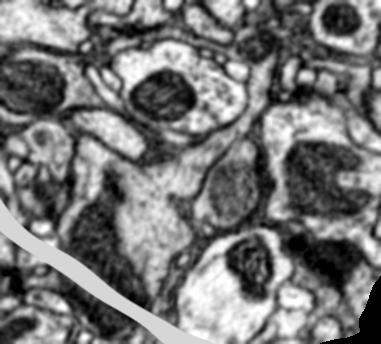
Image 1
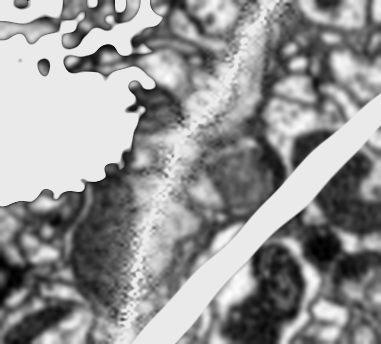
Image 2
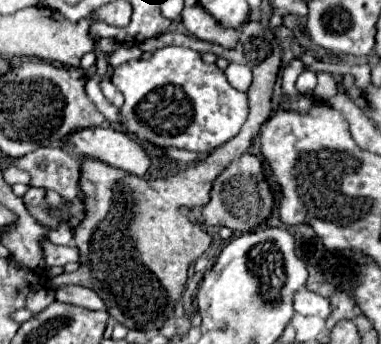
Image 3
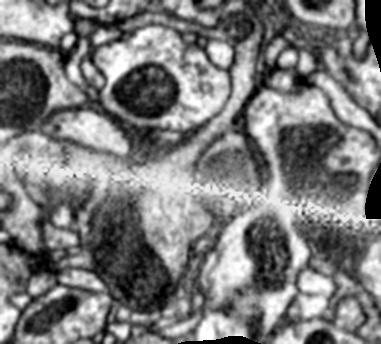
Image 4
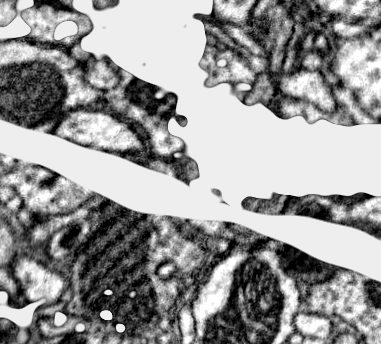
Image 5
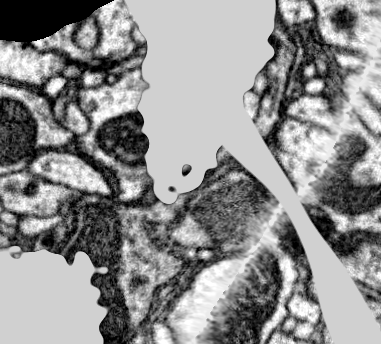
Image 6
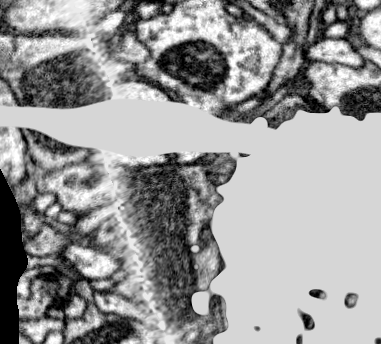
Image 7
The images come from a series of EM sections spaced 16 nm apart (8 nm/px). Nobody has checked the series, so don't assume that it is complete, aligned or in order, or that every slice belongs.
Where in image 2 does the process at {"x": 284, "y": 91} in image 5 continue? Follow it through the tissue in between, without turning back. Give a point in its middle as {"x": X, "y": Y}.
{"x": 302, "y": 88}

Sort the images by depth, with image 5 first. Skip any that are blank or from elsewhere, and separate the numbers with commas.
5, 7, 6, 2, 4, 3, 1

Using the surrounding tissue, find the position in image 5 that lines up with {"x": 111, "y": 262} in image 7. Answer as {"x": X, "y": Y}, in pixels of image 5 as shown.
{"x": 61, "y": 282}

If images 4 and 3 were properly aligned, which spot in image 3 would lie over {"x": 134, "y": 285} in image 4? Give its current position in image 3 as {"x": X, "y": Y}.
{"x": 131, "y": 303}

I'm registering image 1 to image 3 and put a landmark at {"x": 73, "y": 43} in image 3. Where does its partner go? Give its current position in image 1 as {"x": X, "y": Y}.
{"x": 70, "y": 31}

